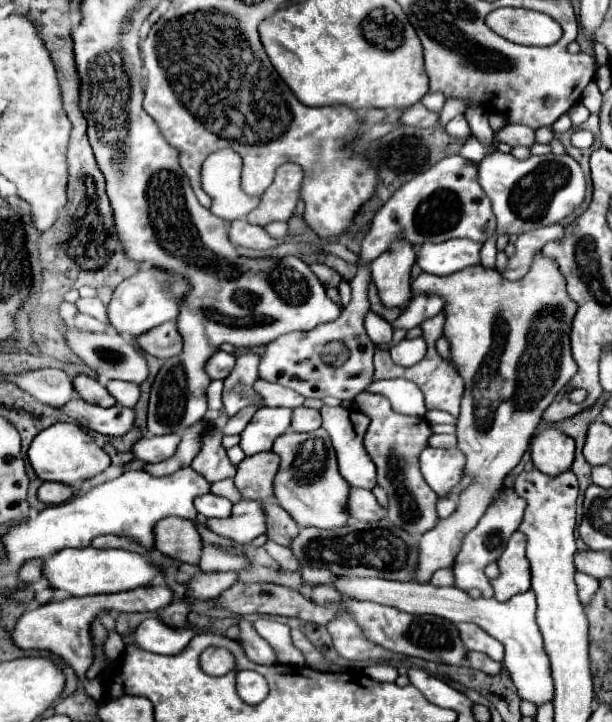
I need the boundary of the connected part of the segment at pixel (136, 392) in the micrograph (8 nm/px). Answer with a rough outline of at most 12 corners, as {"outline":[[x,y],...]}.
{"outline":[[110,380],[106,390],[118,404],[132,408],[140,398],[140,386]]}

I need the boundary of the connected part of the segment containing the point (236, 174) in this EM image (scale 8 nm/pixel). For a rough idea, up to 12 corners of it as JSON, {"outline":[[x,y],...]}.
{"outline":[[226,148],[206,158],[202,188],[210,212],[244,218],[260,202],[240,190],[240,156]]}

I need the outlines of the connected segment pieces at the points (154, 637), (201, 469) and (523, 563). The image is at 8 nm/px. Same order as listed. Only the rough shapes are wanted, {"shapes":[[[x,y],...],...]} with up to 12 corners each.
{"shapes":[[[148,618],[134,630],[134,646],[178,654],[194,632]],[[218,428],[206,432],[192,468],[210,484],[234,478]],[[514,532],[498,558],[500,576],[490,580],[504,602],[530,590],[526,538]]]}

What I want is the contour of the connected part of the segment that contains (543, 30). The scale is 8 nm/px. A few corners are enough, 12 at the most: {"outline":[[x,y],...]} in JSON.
{"outline":[[498,8],[486,24],[524,46],[548,46],[562,26],[536,10]]}

